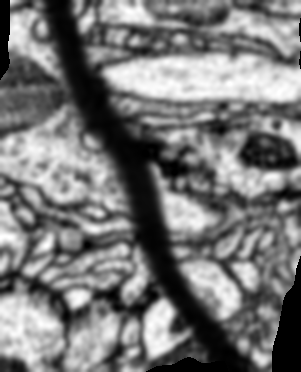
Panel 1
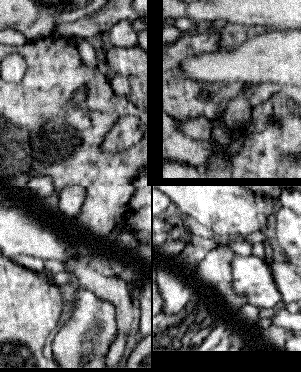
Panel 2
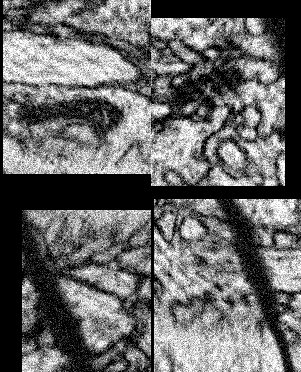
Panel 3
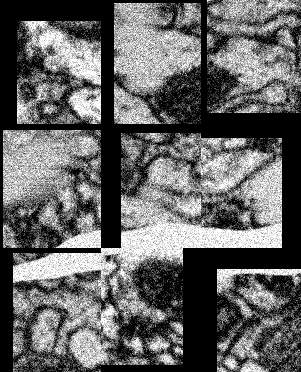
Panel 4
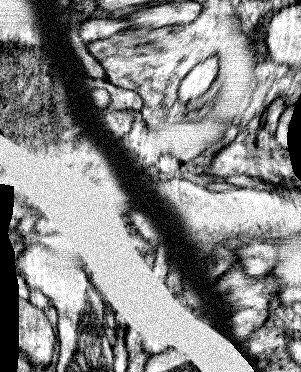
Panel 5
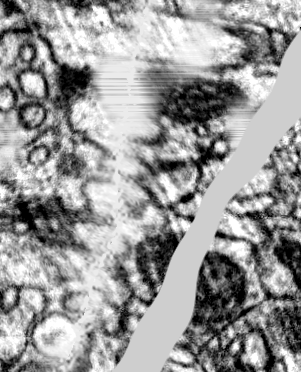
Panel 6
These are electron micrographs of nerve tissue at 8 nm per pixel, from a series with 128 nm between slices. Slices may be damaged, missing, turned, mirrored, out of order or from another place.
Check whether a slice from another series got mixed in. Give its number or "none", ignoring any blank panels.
none

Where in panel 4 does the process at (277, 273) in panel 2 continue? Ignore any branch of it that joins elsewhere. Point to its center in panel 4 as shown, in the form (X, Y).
(197, 207)

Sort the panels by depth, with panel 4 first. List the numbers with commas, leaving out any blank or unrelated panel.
4, 6, 3, 1, 2, 5

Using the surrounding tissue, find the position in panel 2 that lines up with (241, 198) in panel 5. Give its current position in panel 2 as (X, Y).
(254, 190)

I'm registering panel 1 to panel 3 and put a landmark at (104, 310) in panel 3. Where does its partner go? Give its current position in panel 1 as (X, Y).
(210, 290)

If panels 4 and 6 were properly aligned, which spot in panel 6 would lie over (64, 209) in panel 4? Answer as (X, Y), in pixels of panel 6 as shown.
(43, 216)

